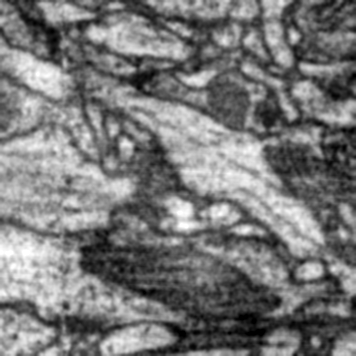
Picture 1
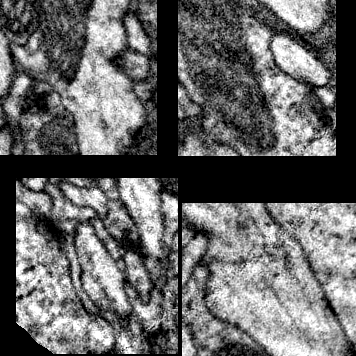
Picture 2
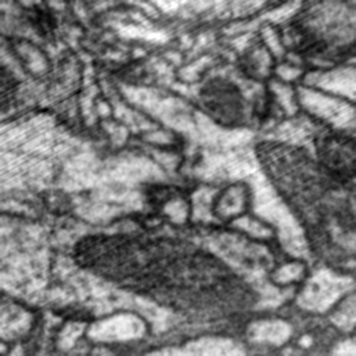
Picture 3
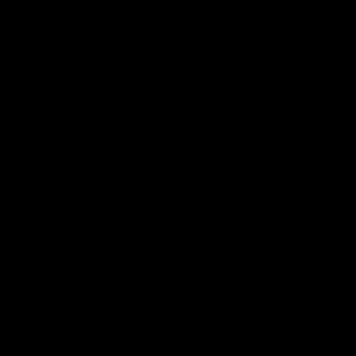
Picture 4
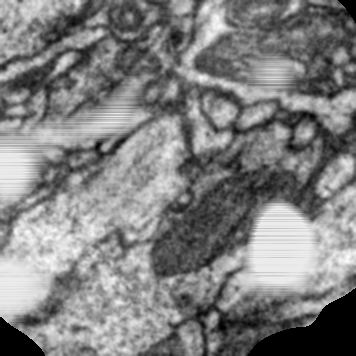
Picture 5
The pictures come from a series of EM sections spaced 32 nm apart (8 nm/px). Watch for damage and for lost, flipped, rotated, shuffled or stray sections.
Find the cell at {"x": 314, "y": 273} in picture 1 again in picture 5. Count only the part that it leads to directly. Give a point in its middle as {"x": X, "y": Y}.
{"x": 303, "y": 133}

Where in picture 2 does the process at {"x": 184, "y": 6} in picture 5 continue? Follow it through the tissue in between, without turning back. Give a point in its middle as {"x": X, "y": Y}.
{"x": 14, "y": 102}

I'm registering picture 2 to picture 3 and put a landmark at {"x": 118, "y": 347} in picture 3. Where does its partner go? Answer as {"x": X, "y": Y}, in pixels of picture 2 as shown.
{"x": 310, "y": 49}

